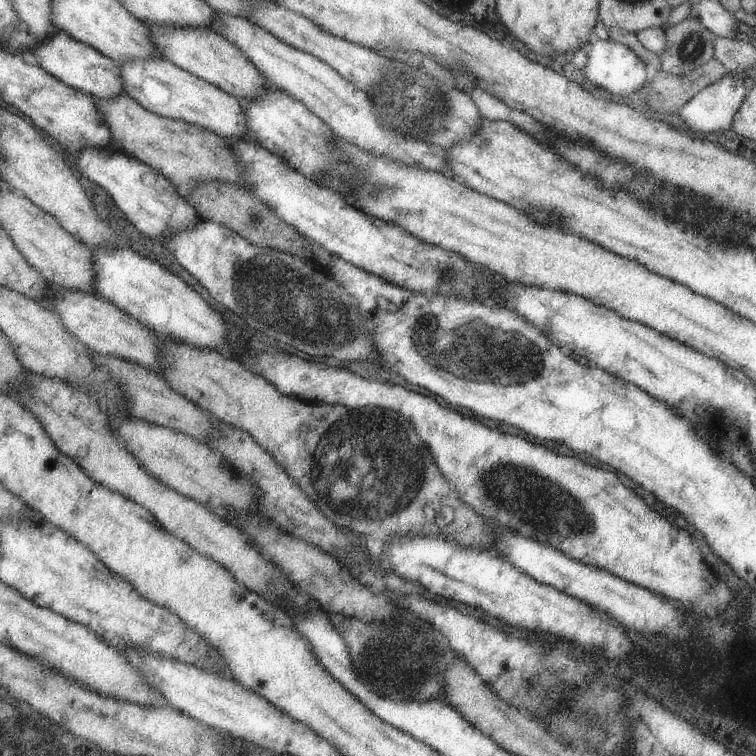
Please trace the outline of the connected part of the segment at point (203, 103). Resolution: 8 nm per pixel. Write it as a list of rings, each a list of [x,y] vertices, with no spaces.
[[[145,58],[119,62],[119,76],[123,82],[123,94],[139,102],[145,110],[193,126],[201,126],[225,140],[243,140],[247,134],[245,116],[241,112],[241,100],[233,94],[225,94],[221,88],[181,70],[165,58]]]

